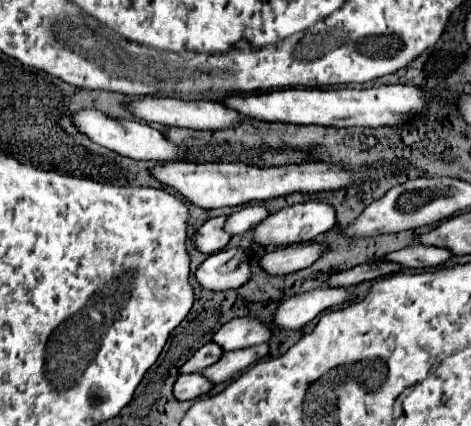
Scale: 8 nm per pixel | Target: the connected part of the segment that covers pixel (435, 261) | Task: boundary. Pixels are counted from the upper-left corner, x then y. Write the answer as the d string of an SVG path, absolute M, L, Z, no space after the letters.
M414 243L410 247L400 249L400 251L388 253L382 259L384 261L400 263L402 267L408 267L408 269L428 269L428 267L444 265L450 257L452 257L452 253L446 251L446 249L442 249L442 247L430 247L430 245Z

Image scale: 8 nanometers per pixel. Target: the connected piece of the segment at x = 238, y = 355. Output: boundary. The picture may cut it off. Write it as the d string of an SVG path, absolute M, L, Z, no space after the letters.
M268 343L256 345L256 347L248 347L248 349L236 349L236 351L226 351L220 361L216 361L214 365L210 365L208 369L202 371L202 375L206 375L212 383L222 383L232 379L234 375L242 373L244 369L248 369L250 365L254 365L256 361L264 359L270 351Z

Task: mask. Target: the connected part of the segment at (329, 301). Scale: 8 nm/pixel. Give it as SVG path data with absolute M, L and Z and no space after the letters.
M316 287L284 301L276 309L274 321L284 329L302 329L322 311L328 311L342 303L350 303L352 297L354 287Z

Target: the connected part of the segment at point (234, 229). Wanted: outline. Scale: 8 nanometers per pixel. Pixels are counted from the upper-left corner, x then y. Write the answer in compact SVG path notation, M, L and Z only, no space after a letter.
M262 203L246 205L244 209L240 209L228 217L224 229L232 235L242 235L242 233L254 229L254 225L262 223L266 217L268 217L268 209Z

